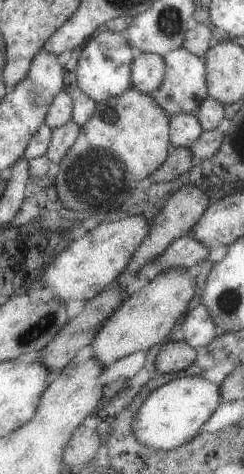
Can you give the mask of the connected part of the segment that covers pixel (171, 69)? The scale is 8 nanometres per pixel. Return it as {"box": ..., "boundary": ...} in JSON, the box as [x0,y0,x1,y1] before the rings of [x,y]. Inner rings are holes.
{"box":[148,46,207,117],"boundary":[[[181,46],[170,50],[162,56],[163,66],[165,66],[163,80],[157,90],[148,94],[155,100],[157,106],[162,108],[166,114],[173,117],[181,113],[191,113],[195,110],[203,99],[207,97],[207,84],[205,82],[205,69],[202,57],[193,56]]]}

